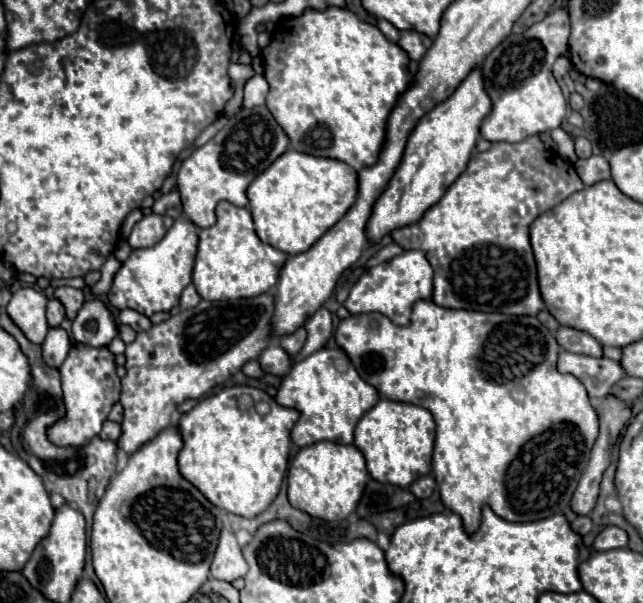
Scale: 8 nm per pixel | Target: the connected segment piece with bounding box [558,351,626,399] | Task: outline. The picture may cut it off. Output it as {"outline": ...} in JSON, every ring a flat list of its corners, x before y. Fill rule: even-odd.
{"outline":[[562,351,558,357,558,369,560,373,570,373,582,381,586,387,588,395,594,397,604,397,608,395,610,387,626,377,620,361,608,359,608,357,588,357,588,355,576,355]]}

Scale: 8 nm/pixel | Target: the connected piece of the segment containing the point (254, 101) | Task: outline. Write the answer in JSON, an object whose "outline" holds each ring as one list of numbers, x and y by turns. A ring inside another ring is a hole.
{"outline":[[254,75,244,87,244,107,250,109,256,105,264,105,268,89,268,81,262,75]]}

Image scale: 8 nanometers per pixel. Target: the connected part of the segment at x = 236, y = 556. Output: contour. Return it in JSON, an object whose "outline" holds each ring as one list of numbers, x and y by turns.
{"outline":[[222,529,220,533,220,541,214,553,214,561,210,567,210,575,222,581,234,581,242,575,246,575,248,565,244,561,242,549,236,541,236,535,228,529]]}

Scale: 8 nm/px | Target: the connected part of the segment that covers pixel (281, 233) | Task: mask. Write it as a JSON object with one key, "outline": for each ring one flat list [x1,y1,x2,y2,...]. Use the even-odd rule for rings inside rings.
{"outline":[[286,151,248,187,248,209,262,243,288,255,308,251,344,213,358,195,358,173,344,161]]}

